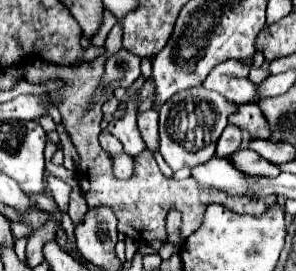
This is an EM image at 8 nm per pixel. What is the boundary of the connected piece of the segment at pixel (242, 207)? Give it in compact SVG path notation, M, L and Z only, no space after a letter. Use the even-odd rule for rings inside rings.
M117 21L113 25L113 29L107 35L105 47L107 47L107 55L99 57L97 61L91 63L81 63L79 67L61 67L61 65L53 65L49 61L41 61L35 59L31 63L27 63L25 67L25 81L29 83L41 83L47 79L61 79L65 81L65 87L59 89L57 93L51 93L51 97L65 97L65 101L61 101L59 111L63 115L63 125L67 129L67 133L73 139L73 145L77 147L79 155L81 155L81 163L77 169L77 179L79 179L79 187L87 199L89 209L95 207L109 207L115 217L117 217L117 229L119 233L131 237L133 241L151 241L151 239L161 239L167 241L167 233L165 233L165 217L169 209L177 209L183 215L183 225L181 225L181 237L189 237L193 231L199 229L201 225L201 217L207 209L209 203L221 203L227 209L233 209L237 213L263 213L265 209L275 205L275 197L267 195L267 197L255 197L255 195L229 195L221 189L213 189L213 187L205 187L201 183L197 183L193 177L185 179L185 181L175 181L175 179L167 179L163 177L163 173L157 167L157 161L153 157L153 153L149 149L145 149L141 155L137 155L137 171L133 173L133 177L129 181L119 181L113 175L113 161L111 155L107 151L103 151L103 147L99 145L99 133L101 133L101 105L105 99L111 97L111 89L101 87L99 79L103 73L103 65L107 61L107 57L111 57L113 53L117 53L121 49L121 39L123 39L123 27L121 21ZM99 89L103 89L103 97L97 105L93 105L91 111L87 111L87 107L91 105L93 93L97 93Z

